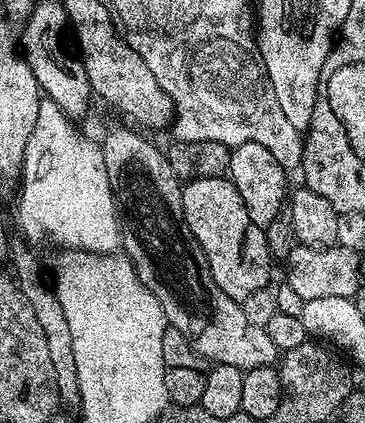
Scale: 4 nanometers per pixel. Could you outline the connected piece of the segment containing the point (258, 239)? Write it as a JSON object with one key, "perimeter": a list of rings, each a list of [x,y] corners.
{"perimeter":[[[207,178],[184,182],[182,186],[182,212],[186,224],[190,224],[190,232],[194,232],[194,240],[206,252],[206,260],[210,264],[210,276],[214,276],[214,284],[226,292],[234,301],[242,303],[258,289],[273,281],[272,265],[274,259],[267,247],[265,227],[254,224],[246,213],[246,204],[242,204],[242,196],[238,196],[238,188],[227,178]]]}

